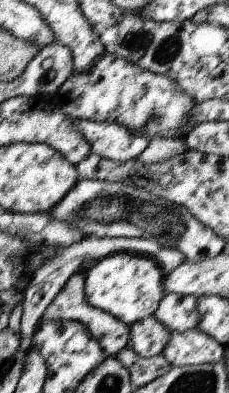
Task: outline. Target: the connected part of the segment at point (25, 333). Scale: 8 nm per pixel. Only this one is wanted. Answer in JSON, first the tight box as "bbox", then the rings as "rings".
{"bbox":[19,236,186,352],"rings":[[[84,236],[78,241],[65,248],[58,248],[56,253],[35,270],[30,279],[23,286],[23,300],[21,303],[22,313],[19,327],[19,347],[25,352],[32,349],[31,337],[34,328],[41,321],[44,310],[48,304],[55,298],[55,295],[62,289],[62,286],[68,281],[71,275],[81,272],[87,264],[97,262],[103,257],[115,253],[129,253],[137,256],[146,256],[156,262],[161,272],[169,274],[174,268],[186,262],[185,255],[178,251],[174,245],[168,247],[161,246],[155,238],[109,238],[94,236]]]}

